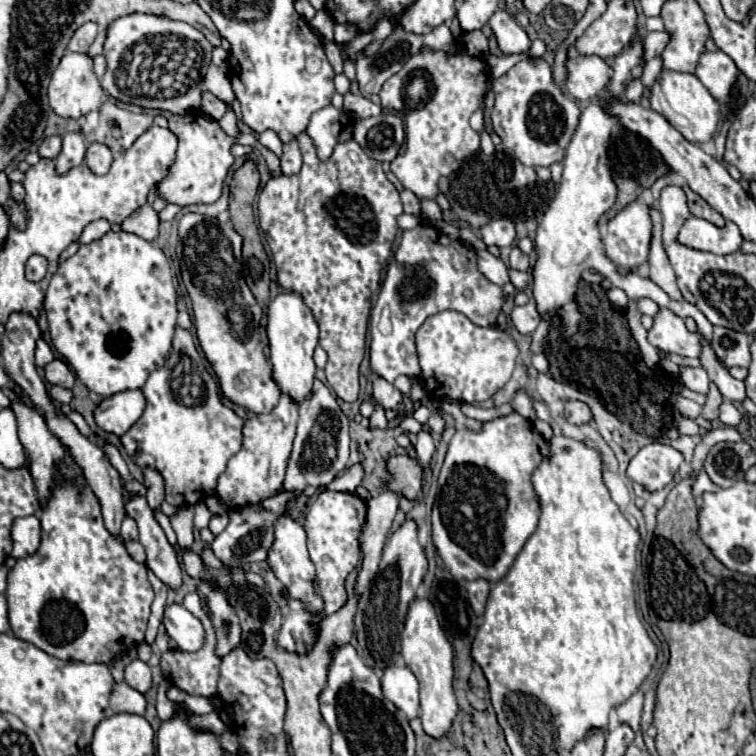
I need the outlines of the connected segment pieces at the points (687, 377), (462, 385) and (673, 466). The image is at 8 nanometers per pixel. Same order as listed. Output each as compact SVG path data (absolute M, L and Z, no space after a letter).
M685 368L681 374L681 382L699 394L707 394L709 392L709 376L703 368Z
M439 312L431 316L417 332L417 352L421 364L421 382L427 392L441 400L445 396L461 402L473 404L493 398L493 394L503 388L515 368L515 358L519 354L513 338L495 326L479 328L469 318L459 312Z
M651 442L645 448L637 452L637 456L629 462L627 476L633 482L639 482L645 486L645 490L661 490L669 482L673 482L673 476L677 474L679 466L683 462L683 454L675 450L669 444Z

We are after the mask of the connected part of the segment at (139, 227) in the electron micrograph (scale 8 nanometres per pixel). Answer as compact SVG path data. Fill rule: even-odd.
M143 204L143 208L135 210L123 224L121 228L125 232L137 234L145 240L155 240L159 234L159 214L153 210L151 204Z

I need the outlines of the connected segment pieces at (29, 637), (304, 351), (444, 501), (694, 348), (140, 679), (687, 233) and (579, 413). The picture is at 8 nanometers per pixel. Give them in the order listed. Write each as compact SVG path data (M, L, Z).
M69 448L57 464L57 482L51 488L47 504L41 508L41 546L29 556L17 560L7 576L9 622L17 638L31 642L39 650L59 658L87 664L109 664L119 654L127 654L145 640L145 628L151 614L153 588L147 580L147 566L131 560L121 536L111 534L103 524L99 500L91 492L83 470L75 464Z
M279 292L267 310L267 338L269 338L269 362L273 366L273 378L281 392L287 392L295 402L301 402L313 386L315 362L313 352L319 344L319 326L315 324L313 312L303 304L297 292Z
M511 412L495 420L483 422L479 432L469 428L459 428L449 442L449 450L439 474L439 494L433 506L433 544L447 566L447 570L461 580L501 580L515 556L521 552L527 536L535 532L539 520L539 502L531 488L531 474L549 454L545 438L533 428L533 424Z
M659 308L647 338L655 348L661 348L671 354L699 356L701 352L699 334L689 332L685 328L685 322L677 314L673 314L669 308Z
M133 660L127 668L125 668L125 682L139 690L139 692L147 692L151 686L151 670L145 662L141 660Z
M691 216L687 218L687 222L683 224L681 232L679 232L679 242L683 242L689 248L695 250L705 250L705 252L713 252L713 254L733 254L741 248L743 244L743 236L739 232L739 228L735 228L735 224L727 222L723 228Z
M565 400L565 418L569 424L585 424L591 420L591 410L585 402L579 400Z

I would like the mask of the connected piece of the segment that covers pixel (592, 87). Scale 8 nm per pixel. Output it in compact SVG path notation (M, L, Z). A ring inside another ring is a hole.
M571 56L565 68L567 80L563 86L579 102L587 102L601 94L611 76L611 68L599 56Z

